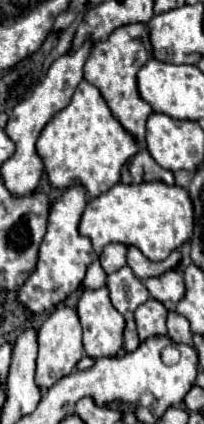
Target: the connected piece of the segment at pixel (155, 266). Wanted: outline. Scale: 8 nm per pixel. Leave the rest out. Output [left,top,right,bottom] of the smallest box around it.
[128,247,180,281]

